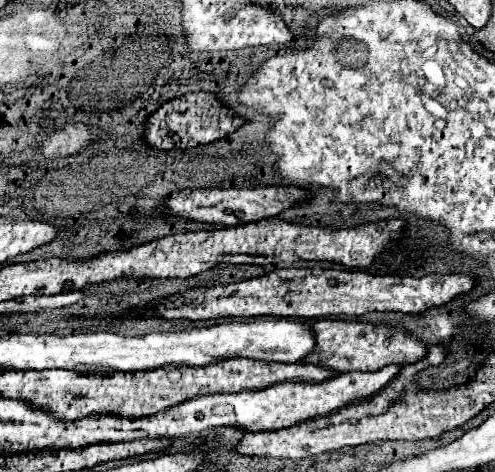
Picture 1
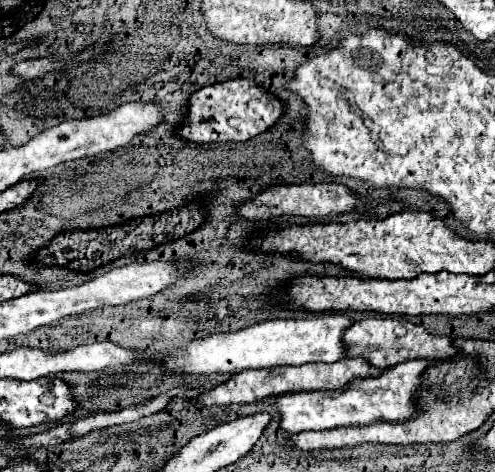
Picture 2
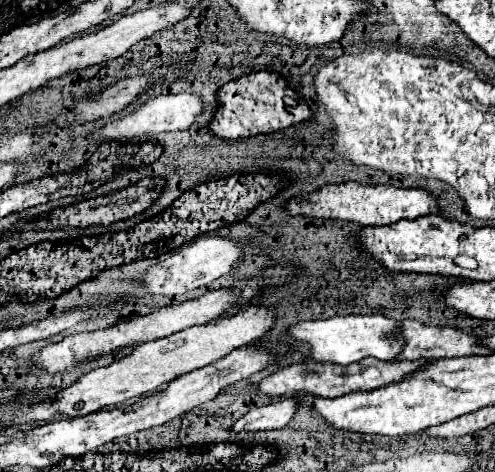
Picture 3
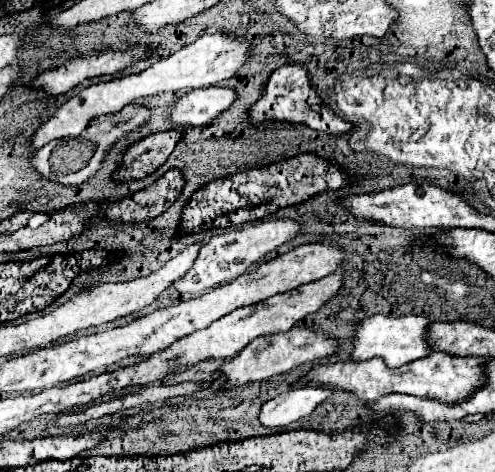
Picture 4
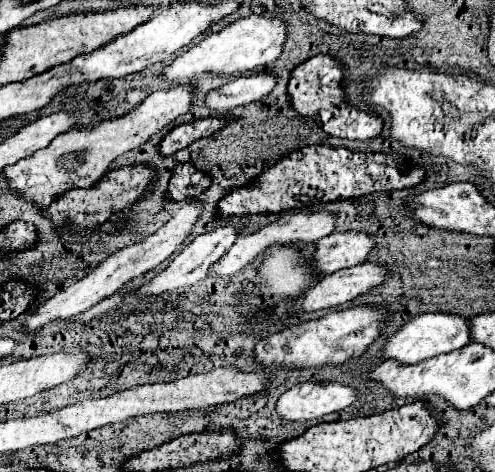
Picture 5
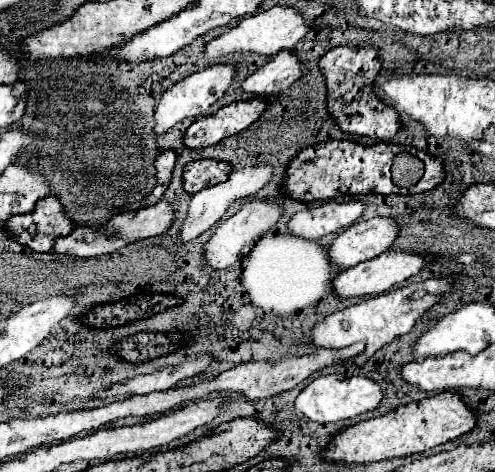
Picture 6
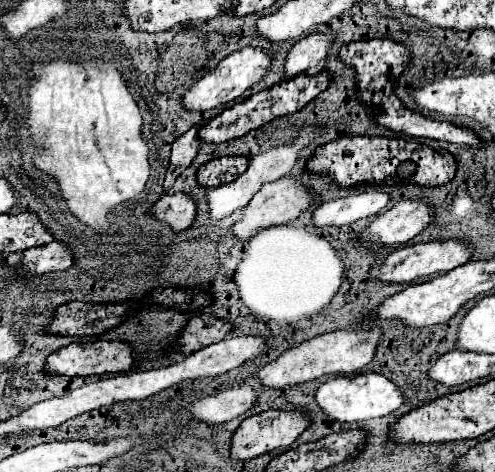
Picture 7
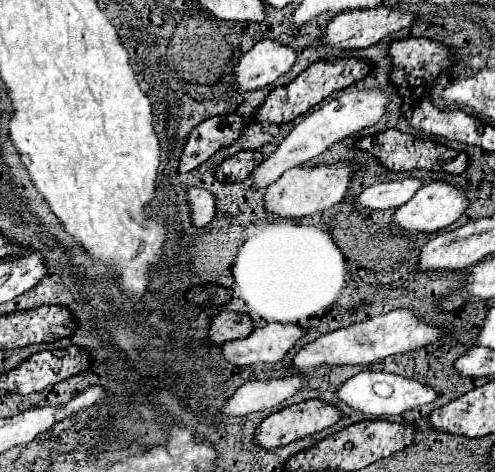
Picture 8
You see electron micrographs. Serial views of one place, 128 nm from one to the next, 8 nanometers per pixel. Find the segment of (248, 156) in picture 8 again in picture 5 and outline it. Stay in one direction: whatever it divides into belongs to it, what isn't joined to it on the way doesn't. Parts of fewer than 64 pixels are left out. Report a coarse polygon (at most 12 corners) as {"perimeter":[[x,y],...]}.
{"perimeter":[[178,164],[168,198],[190,200],[206,192],[210,176]]}

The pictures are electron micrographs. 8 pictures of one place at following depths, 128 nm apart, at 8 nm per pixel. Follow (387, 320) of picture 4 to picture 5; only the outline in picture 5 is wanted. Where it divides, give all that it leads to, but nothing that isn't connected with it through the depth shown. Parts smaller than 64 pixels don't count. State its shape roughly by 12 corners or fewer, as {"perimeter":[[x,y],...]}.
{"perimeter":[[420,314],[382,348],[386,358],[418,364],[460,350],[466,318]]}

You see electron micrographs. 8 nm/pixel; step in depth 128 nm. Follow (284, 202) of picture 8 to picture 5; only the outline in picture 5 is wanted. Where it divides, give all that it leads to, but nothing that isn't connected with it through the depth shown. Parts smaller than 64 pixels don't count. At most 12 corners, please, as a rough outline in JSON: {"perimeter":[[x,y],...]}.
{"perimeter":[[240,230],[196,236],[136,294],[162,294],[204,280]]}

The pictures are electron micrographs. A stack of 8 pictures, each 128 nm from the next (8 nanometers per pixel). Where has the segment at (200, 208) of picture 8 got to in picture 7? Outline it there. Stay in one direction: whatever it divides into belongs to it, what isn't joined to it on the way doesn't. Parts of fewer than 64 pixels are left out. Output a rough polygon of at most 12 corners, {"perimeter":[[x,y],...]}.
{"perimeter":[[184,192],[166,194],[152,208],[158,220],[186,230],[196,202]]}

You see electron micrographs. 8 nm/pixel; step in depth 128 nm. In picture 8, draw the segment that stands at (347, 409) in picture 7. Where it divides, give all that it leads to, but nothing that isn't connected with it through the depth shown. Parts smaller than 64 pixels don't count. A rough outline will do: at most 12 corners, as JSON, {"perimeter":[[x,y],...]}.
{"perimeter":[[360,372],[338,388],[374,418],[400,416],[440,392],[384,372]]}

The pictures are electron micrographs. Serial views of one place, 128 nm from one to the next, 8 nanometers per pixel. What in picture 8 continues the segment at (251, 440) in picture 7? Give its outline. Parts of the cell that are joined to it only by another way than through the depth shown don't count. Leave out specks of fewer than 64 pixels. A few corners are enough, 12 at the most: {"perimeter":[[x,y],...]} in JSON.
{"perimeter":[[318,398],[270,414],[256,444],[272,450],[334,426],[342,410]]}

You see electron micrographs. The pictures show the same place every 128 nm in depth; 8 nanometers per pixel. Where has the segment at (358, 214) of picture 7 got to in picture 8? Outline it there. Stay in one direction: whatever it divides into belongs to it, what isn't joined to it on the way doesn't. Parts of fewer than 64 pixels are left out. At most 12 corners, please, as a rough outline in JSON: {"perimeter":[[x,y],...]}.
{"perimeter":[[404,178],[366,188],[356,208],[400,208],[424,186]]}

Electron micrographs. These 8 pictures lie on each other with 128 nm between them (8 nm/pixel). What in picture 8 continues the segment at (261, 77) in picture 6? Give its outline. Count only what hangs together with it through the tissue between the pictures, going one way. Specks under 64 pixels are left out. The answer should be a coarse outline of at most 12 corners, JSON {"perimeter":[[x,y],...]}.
{"perimeter":[[388,6],[342,12],[324,42],[342,50],[368,48],[412,28],[412,12]]}

